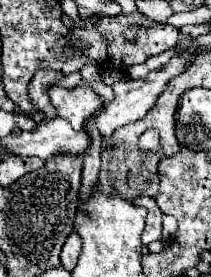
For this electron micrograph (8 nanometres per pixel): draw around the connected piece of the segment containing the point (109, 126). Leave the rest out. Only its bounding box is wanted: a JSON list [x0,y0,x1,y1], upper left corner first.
[92,57,190,137]

